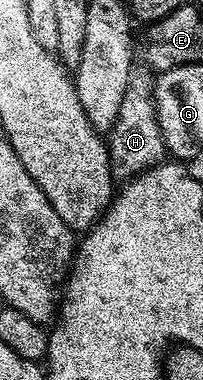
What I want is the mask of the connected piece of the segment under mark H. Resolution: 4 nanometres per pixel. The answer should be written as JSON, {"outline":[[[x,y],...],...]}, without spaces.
{"outline":[[[136,68],[132,72],[125,87],[125,96],[121,99],[121,111],[117,111],[117,123],[111,129],[107,141],[111,175],[119,183],[126,183],[138,173],[144,173],[165,155],[163,136],[155,110],[155,77],[146,68],[143,69]]]}

